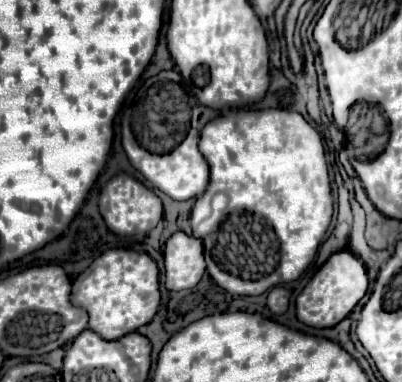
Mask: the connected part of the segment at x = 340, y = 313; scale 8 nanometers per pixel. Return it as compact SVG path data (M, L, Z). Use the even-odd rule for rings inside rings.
M347 248L333 252L297 296L297 318L313 328L331 328L341 322L367 292L367 272L357 254Z

